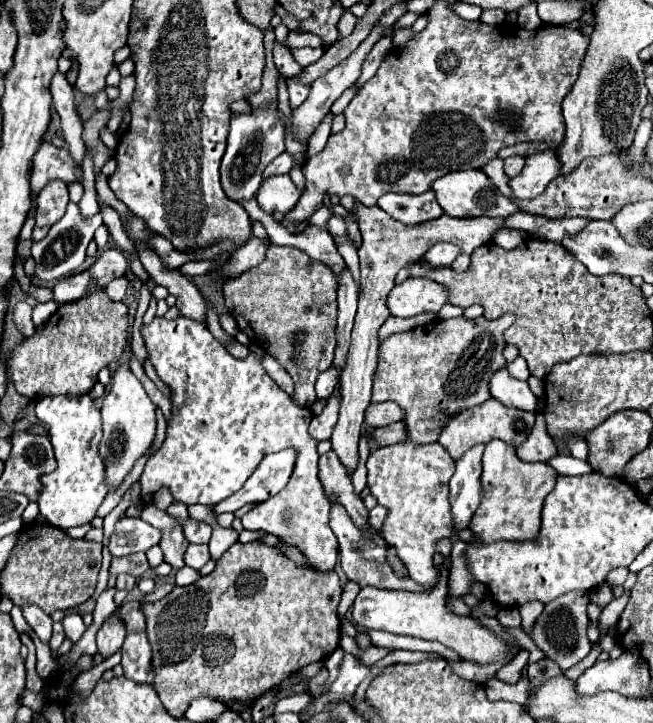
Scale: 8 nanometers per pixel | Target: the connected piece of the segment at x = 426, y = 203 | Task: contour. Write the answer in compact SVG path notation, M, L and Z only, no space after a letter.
M432 190L424 194L384 194L378 200L378 206L402 224L422 224L444 214Z

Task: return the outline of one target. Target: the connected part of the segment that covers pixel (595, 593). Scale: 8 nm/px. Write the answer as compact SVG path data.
M602 582L600 586L596 586L596 590L590 590L590 602L598 604L600 608L610 604L612 600L614 600L614 594L612 594L612 588L608 586L608 582Z

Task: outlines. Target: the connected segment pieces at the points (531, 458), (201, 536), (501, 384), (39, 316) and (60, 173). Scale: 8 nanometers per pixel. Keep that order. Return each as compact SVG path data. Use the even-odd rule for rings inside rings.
M536 414L536 426L532 428L532 434L526 438L526 442L516 450L518 456L524 460L524 462L548 462L552 460L558 450L556 450L556 444L554 440L550 438L550 434L546 432L546 420L544 420L544 414Z
M188 518L184 522L184 536L192 544L208 544L212 534L212 528L206 522L198 522L194 518Z
M500 370L490 378L490 394L500 400L506 406L512 408L520 408L520 410L528 410L528 412L536 412L538 406L538 398L532 394L532 390L528 388L526 382L514 380L508 370Z
M50 300L47 303L38 303L32 311L32 321L34 325L37 327L44 324L56 310L57 304L54 300Z
M42 142L38 152L34 154L34 164L32 164L32 178L30 178L30 190L32 193L32 207L28 216L36 206L38 192L52 182L52 178L62 180L66 184L82 180L82 172L76 168L72 162L72 156L68 154L68 148L56 148L50 142Z

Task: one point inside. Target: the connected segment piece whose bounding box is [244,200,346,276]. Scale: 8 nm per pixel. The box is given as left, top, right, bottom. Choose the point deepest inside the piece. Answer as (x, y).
(316, 242)

